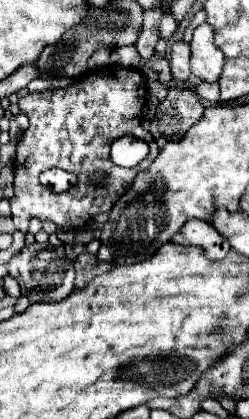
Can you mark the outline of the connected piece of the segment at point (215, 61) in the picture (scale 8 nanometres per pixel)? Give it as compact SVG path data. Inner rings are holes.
M207 22L197 26L191 40L191 72L203 82L217 82L223 60L223 52L213 44L213 28Z

